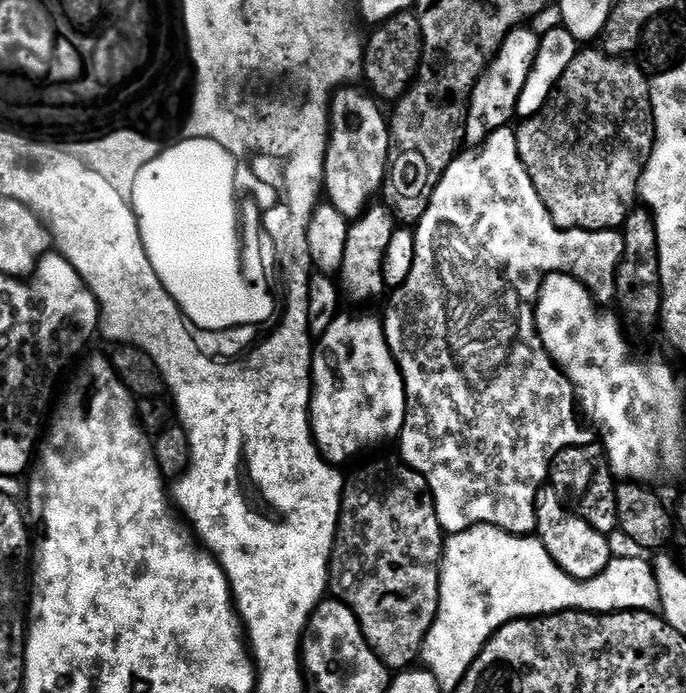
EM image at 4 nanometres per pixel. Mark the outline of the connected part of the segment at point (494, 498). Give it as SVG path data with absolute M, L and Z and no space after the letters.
M511 127L499 128L497 132L492 132L488 135L487 140L479 145L475 150L468 150L472 152L461 151L456 159L450 162L450 166L440 175L439 180L436 181L436 189L430 198L430 206L426 206L426 214L422 214L422 218L415 225L416 231L416 257L412 260L412 269L408 272L408 277L404 280L404 285L397 290L392 296L392 305L388 308L388 316L384 320L384 332L388 335L388 345L390 346L396 364L400 367L400 373L404 376L404 389L408 395L408 413L404 419L404 428L400 431L398 437L398 445L400 444L399 459L403 463L409 464L414 470L418 470L428 480L428 485L432 491L432 497L436 500L436 513L438 514L438 522L445 533L451 534L453 532L465 532L479 524L489 524L495 528L501 528L507 532L513 532L515 536L527 536L536 532L536 495L539 494L541 488L545 487L546 481L549 479L552 471L552 460L564 448L576 448L580 444L595 444L598 436L591 427L583 428L580 425L581 417L578 415L578 397L576 395L576 388L568 380L568 375L555 364L552 360L552 355L546 350L546 346L540 337L540 331L536 328L536 306L535 302L540 296L540 283L544 280L545 275L551 272L562 272L573 276L578 282L584 284L585 288L592 293L593 298L596 299L597 305L608 306L616 299L616 275L620 269L620 264L625 260L624 254L624 237L619 231L609 230L607 232L583 232L581 228L569 228L567 230L560 228L550 218L550 214L546 210L546 206L542 202L542 198L538 194L538 190L534 186L534 182L530 178L530 174L526 170L526 166L522 162L522 158L518 154L518 142L516 141L515 131Z

